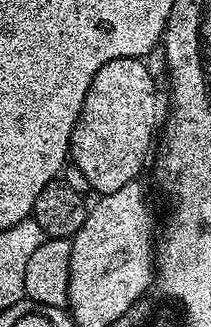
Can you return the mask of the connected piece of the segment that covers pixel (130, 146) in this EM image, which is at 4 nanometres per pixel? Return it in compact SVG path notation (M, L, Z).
M120 58L99 68L69 138L72 165L77 166L91 184L113 182L108 184L108 192L119 192L122 184L138 177L153 142L157 86L152 72L143 63L141 58Z

